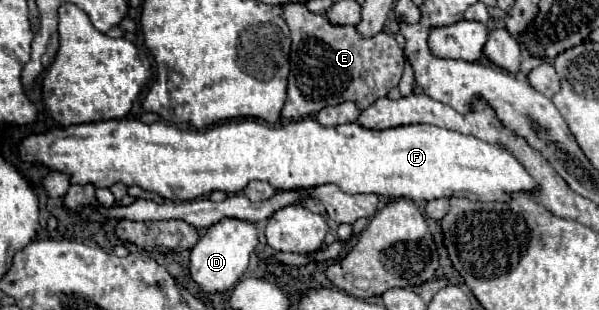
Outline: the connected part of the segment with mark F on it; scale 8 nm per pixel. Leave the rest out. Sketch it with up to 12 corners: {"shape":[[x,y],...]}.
{"shape":[[95,121],[23,161],[171,201],[335,183],[511,201],[511,153],[437,125]]}

